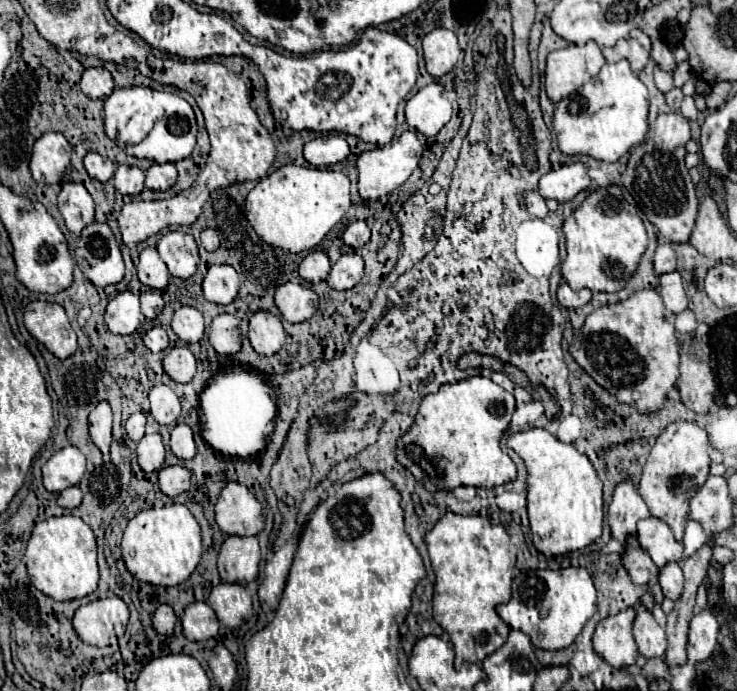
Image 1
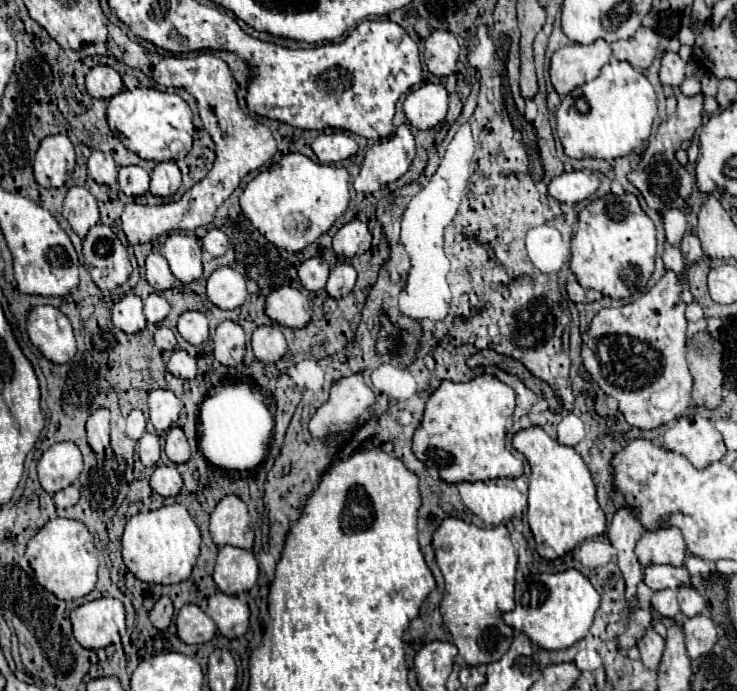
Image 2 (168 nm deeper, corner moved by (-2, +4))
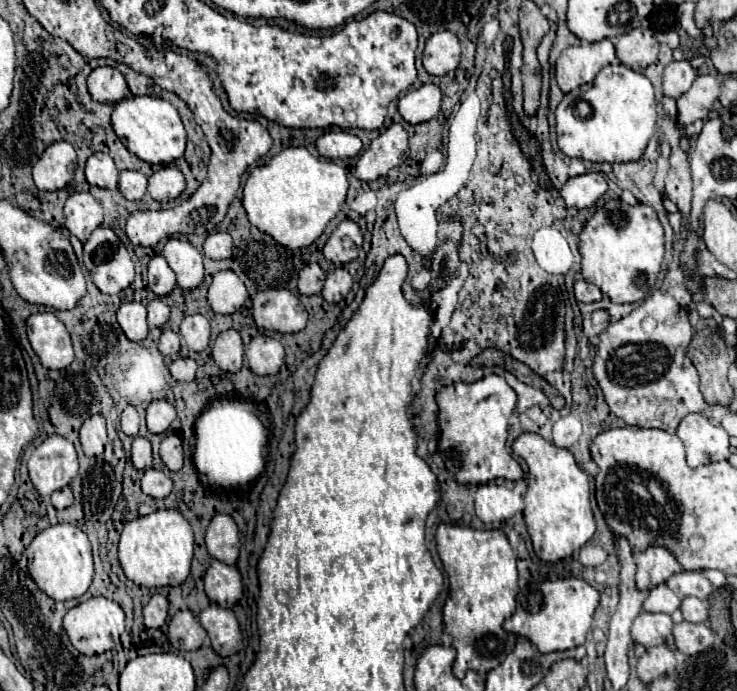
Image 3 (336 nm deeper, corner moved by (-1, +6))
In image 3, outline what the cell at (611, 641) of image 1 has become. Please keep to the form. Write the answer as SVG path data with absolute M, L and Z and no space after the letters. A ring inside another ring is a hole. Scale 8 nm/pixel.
M642 611L632 625L632 639L644 647L654 647L666 641L672 633L672 617L666 613L646 613Z

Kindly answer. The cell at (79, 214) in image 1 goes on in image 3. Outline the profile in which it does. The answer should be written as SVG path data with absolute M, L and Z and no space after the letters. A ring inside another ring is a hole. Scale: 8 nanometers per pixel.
M72 193L64 205L66 229L80 241L86 241L90 233L102 223L102 207L90 193Z

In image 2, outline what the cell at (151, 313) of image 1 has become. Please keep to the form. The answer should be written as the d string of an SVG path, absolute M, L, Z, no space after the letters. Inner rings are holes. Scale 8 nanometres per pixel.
M151 293L145 301L143 301L143 313L147 317L149 323L161 323L167 313L169 313L169 303L165 297L161 297L159 293Z

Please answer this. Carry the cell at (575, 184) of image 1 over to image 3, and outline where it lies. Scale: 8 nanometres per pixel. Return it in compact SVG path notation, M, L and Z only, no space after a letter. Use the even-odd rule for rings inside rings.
M584 173L584 175L568 179L560 193L568 207L586 209L586 207L592 207L606 191L608 191L608 183L604 175Z

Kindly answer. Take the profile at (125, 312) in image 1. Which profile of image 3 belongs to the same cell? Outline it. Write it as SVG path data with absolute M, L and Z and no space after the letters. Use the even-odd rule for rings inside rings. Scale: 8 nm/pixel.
M130 301L130 303L120 305L118 323L130 341L142 341L148 335L146 307L142 303Z

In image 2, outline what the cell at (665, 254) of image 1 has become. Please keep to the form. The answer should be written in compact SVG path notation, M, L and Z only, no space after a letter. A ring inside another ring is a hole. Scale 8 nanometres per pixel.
M669 209L665 215L663 215L663 223L665 223L665 241L669 245L679 245L681 243L681 237L683 233L687 231L687 221L685 221L685 215L683 211L679 209Z

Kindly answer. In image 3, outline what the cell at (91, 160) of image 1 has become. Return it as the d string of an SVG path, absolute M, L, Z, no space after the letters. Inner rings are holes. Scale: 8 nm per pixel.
M94 153L86 163L86 179L102 189L118 189L118 169L110 155Z

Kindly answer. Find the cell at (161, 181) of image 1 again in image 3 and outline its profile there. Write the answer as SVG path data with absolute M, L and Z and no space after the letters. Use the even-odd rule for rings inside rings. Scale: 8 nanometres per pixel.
M162 167L148 179L148 193L154 201L166 203L184 191L184 175L180 175L178 167Z

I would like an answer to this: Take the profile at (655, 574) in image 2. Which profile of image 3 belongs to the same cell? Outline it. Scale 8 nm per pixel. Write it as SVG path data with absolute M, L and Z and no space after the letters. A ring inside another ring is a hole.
M682 571L678 575L672 575L666 583L672 591L680 595L680 599L686 597L698 597L698 599L708 599L712 595L712 583L704 577L702 571Z

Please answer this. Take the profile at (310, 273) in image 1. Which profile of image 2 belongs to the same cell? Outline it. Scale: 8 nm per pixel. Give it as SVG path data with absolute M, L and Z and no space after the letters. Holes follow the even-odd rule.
M311 257L303 261L299 267L299 279L301 279L301 285L309 291L323 289L329 279L329 263L321 257Z

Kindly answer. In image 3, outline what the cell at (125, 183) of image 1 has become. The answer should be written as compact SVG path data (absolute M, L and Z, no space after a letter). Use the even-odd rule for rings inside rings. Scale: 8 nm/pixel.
M122 171L120 173L118 189L130 201L142 199L146 193L146 185L148 185L148 179L140 171Z

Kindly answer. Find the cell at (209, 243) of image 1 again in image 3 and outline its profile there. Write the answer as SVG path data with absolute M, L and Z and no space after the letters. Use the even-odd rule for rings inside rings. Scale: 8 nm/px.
M210 233L204 243L204 255L210 259L228 259L232 255L232 237L228 233Z

